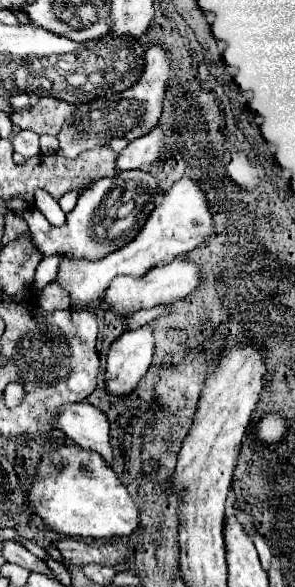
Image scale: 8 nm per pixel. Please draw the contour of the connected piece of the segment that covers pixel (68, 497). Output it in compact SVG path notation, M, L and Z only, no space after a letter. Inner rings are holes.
M61 446L61 448L53 450L53 452L47 452L47 454L41 458L39 474L37 474L37 478L35 478L33 486L31 486L29 504L31 504L31 508L27 508L27 510L29 510L31 514L41 516L41 518L43 518L43 524L45 524L47 528L51 528L51 530L55 530L55 532L61 532L61 534L65 534L65 536L79 536L79 538L113 538L113 536L129 536L129 534L133 534L133 530L139 526L139 508L137 508L137 504L133 502L133 498L131 498L131 494L127 492L127 488L119 482L117 474L115 474L109 466L105 466L105 462L103 462L103 458L99 458L99 454L87 452L87 450L79 448L79 446ZM59 462L63 462L63 470L61 470L61 472L57 470L57 468L59 468Z

